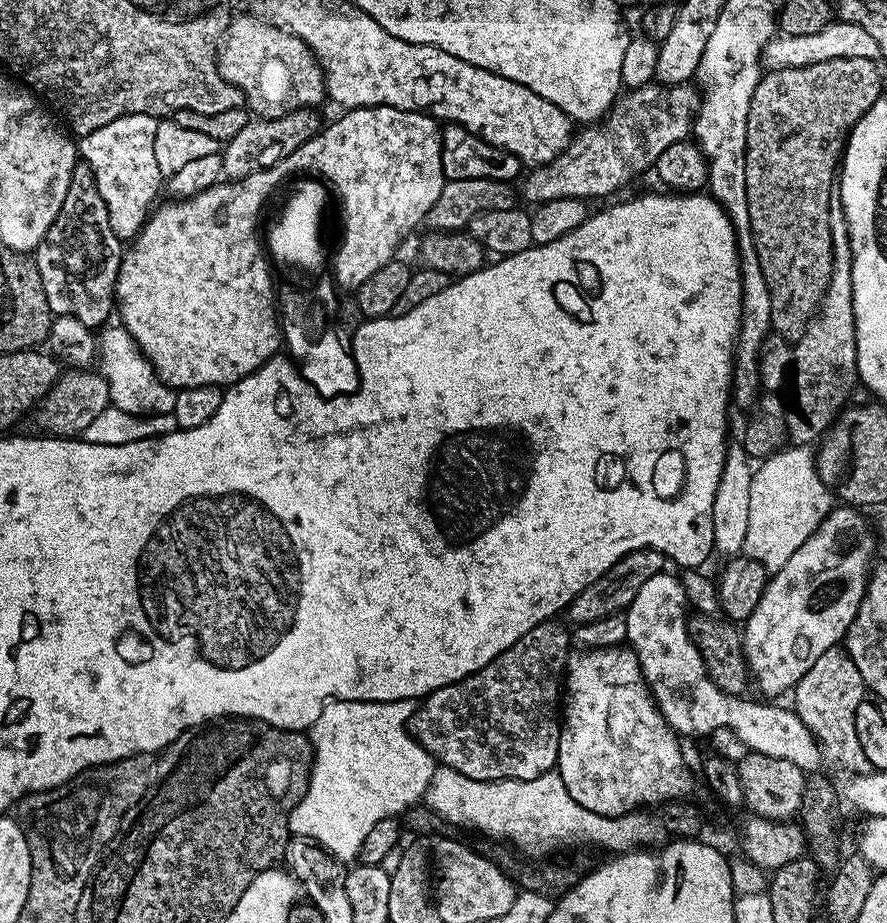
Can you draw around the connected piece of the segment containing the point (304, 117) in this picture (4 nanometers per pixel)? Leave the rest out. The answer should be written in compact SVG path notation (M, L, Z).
M296 108L292 112L273 115L273 120L253 119L234 138L227 141L222 150L223 175L233 180L240 180L244 176L249 176L262 168L269 168L282 158L294 154L298 146L302 146L312 136L316 135L322 127L319 111L311 108Z

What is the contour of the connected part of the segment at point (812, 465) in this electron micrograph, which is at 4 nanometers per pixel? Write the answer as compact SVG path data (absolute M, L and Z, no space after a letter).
M785 446L779 452L773 452L761 464L764 465L753 471L750 482L750 520L742 552L762 562L762 566L773 573L786 566L786 558L790 558L790 554L794 554L794 550L798 550L798 546L802 546L802 542L806 542L806 538L818 530L834 507L834 497L816 472L816 458L811 447Z

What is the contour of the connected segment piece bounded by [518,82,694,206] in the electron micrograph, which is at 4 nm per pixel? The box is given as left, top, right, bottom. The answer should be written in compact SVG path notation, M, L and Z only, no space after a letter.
M653 82L625 91L622 99L608 109L607 116L581 127L584 129L573 135L562 154L554 157L549 164L533 167L529 171L532 173L523 177L524 185L518 188L523 203L536 206L567 196L608 196L618 191L631 178L632 172L644 172L647 168L649 171L666 146L689 139L694 119L694 100L692 104L690 89L683 84L665 86Z

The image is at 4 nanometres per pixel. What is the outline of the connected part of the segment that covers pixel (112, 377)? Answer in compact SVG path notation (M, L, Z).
M108 324L101 332L98 336L96 364L100 375L106 378L111 407L135 416L171 413L176 401L175 389L161 382L160 376L123 325Z

